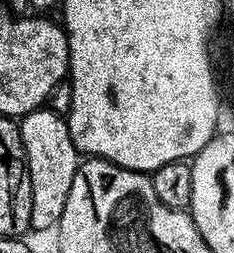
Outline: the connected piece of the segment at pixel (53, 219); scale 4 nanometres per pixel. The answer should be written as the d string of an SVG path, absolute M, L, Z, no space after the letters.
M50 107L35 109L18 122L19 134L23 140L23 156L25 158L25 177L31 181L31 225L35 229L54 230L61 219L61 211L65 211L65 199L69 199L69 187L73 187L73 175L77 175L77 167L81 154L76 149L69 135L66 120Z

